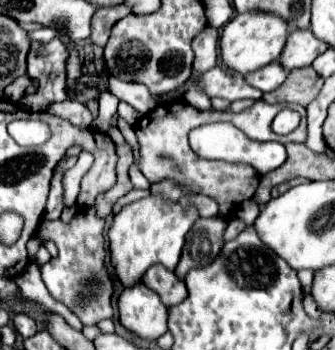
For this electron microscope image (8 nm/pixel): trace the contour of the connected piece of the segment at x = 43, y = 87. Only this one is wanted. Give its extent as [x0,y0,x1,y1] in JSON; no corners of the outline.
[27,38,67,110]

